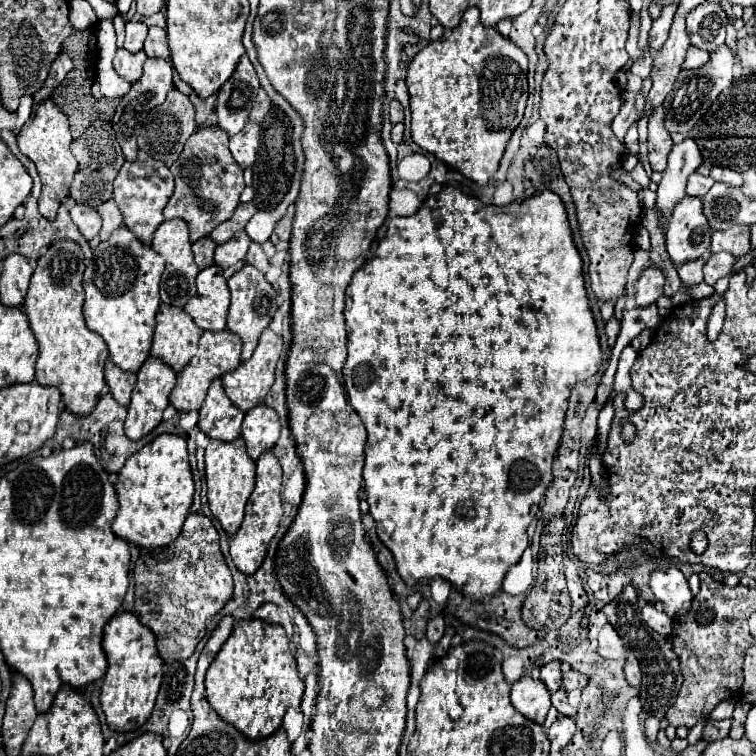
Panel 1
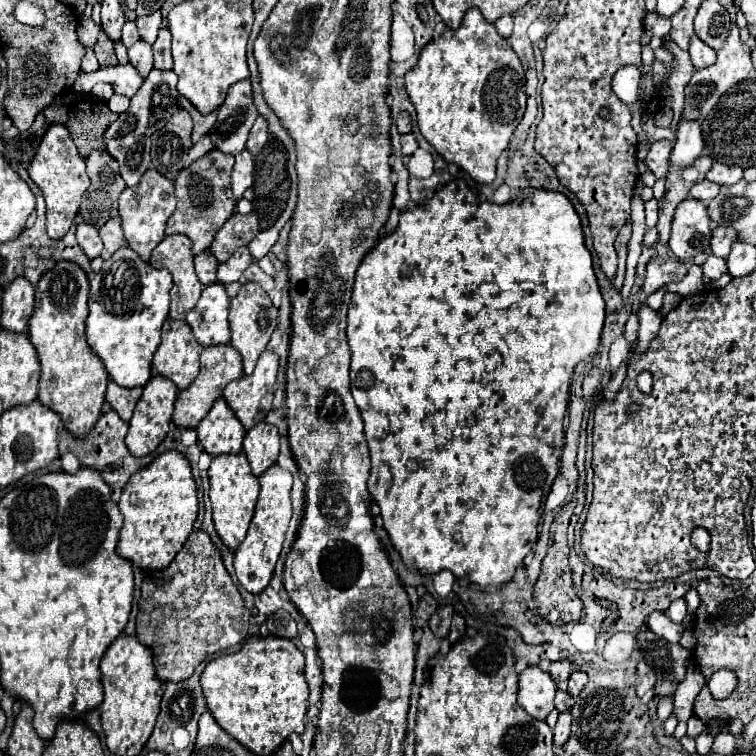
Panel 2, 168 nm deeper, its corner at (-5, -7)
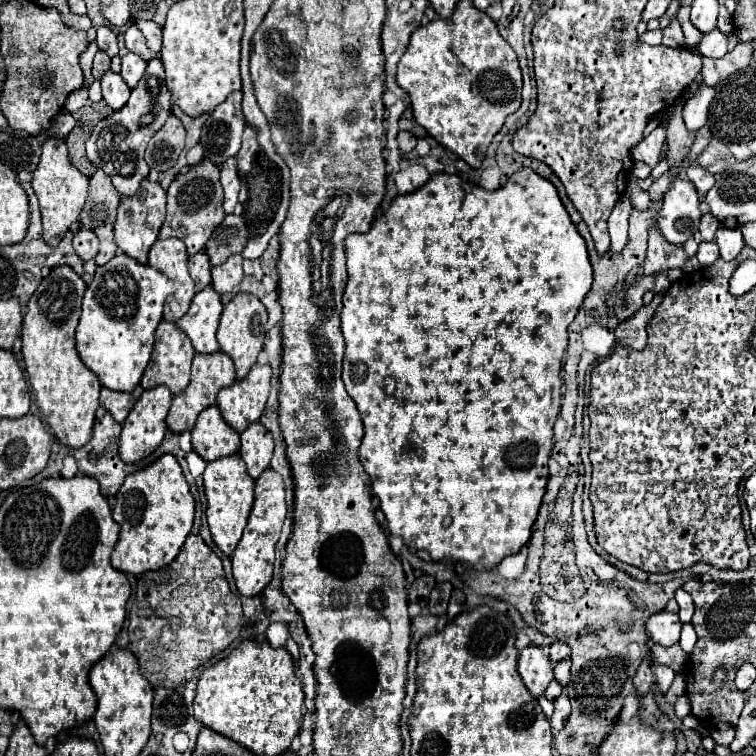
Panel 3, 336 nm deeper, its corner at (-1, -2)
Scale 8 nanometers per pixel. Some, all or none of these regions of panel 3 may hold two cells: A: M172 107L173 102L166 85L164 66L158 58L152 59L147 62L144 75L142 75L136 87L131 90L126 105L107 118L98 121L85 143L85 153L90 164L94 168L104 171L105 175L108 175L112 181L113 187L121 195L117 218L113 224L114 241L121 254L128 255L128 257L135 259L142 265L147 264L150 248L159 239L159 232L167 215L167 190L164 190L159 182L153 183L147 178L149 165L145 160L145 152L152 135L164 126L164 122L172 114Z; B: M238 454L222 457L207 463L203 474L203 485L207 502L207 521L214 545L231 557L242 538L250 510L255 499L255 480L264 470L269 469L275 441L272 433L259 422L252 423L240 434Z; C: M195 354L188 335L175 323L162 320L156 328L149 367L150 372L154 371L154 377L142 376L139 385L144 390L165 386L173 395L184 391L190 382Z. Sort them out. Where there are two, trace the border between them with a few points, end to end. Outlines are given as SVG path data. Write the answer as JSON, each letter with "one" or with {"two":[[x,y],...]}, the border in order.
{"A":{"two":[[146,178],[139,184],[137,191],[133,195],[121,198]]},"B":{"two":[[238,453],[245,464],[245,470],[254,480]]},"C":"one"}

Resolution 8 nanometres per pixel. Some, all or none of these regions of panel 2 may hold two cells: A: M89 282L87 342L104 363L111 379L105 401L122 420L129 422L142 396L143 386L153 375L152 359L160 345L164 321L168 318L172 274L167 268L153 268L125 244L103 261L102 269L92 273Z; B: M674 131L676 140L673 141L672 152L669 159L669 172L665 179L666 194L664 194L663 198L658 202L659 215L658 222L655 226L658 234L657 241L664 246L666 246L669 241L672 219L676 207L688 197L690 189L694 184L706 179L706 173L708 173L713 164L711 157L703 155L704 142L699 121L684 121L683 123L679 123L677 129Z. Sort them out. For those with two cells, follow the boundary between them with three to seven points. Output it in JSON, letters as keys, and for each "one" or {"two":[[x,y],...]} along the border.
{"A":{"two":[[111,380],[113,379],[119,385],[125,387],[142,387]]},"B":{"two":[[703,155],[689,166],[677,167],[670,164]]}}

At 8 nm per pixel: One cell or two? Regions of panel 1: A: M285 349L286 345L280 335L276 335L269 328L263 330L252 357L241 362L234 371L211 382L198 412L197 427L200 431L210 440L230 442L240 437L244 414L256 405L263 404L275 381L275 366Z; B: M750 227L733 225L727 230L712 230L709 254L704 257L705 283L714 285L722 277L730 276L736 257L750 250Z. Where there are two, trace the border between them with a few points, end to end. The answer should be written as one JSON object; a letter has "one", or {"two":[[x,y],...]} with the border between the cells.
{"A":{"two":[[220,378],[222,389],[226,396],[244,413]]},"B":{"two":[[709,252],[725,251],[735,257]]}}

